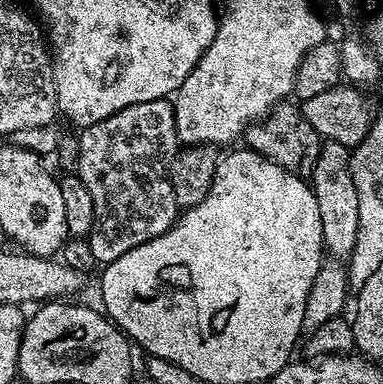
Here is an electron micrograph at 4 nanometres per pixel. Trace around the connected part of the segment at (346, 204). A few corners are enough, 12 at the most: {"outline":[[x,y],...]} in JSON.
{"outline":[[323,141],[309,184],[323,248],[346,259],[357,247],[351,150]]}

